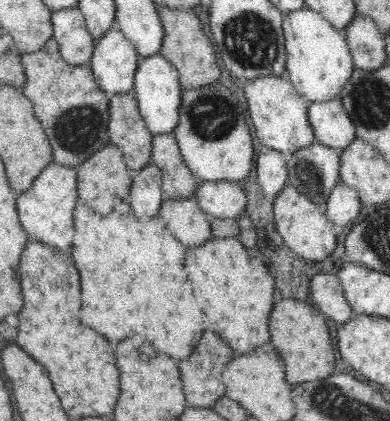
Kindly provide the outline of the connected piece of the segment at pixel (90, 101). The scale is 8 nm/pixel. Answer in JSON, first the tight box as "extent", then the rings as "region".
{"extent":[21,37,111,168],"region":[[[53,37],[34,55],[22,58],[21,63],[25,74],[21,92],[33,104],[36,119],[51,143],[55,163],[77,168],[99,148],[111,143],[107,136],[109,95],[99,87],[91,64],[67,64]]]}

